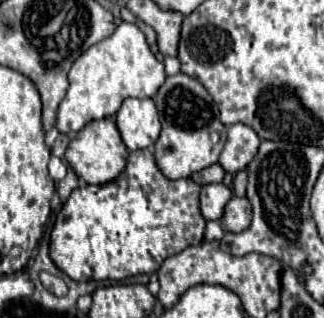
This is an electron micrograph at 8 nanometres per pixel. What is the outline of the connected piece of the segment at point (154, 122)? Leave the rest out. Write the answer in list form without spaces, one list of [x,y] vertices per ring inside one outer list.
[[[125,98],[115,122],[129,150],[153,146],[161,132],[159,114],[151,98]]]

